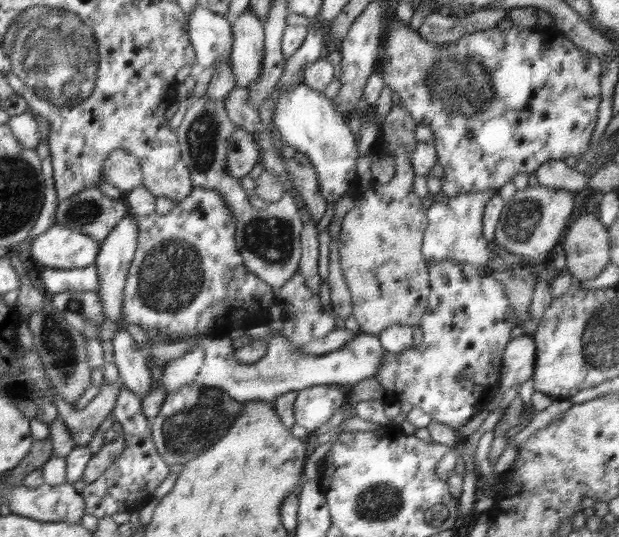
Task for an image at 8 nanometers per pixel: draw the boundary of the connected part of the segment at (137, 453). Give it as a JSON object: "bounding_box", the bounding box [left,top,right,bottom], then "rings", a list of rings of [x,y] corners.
{"bounding_box":[82,385,171,518],"rings":[[[125,385],[121,387],[111,415],[122,425],[126,447],[100,477],[92,480],[82,489],[82,496],[86,499],[86,512],[90,515],[101,518],[113,513],[141,510],[152,501],[158,485],[171,473],[170,466],[162,459],[153,443],[150,421],[142,411],[142,402],[143,400],[131,393]]]}

